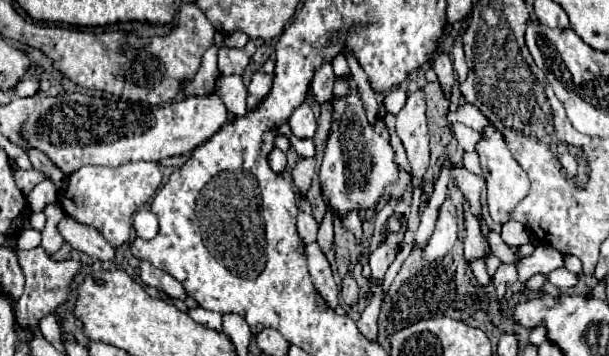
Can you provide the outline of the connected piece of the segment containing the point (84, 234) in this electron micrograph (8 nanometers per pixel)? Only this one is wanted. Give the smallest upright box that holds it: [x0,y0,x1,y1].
[59,216,115,262]

